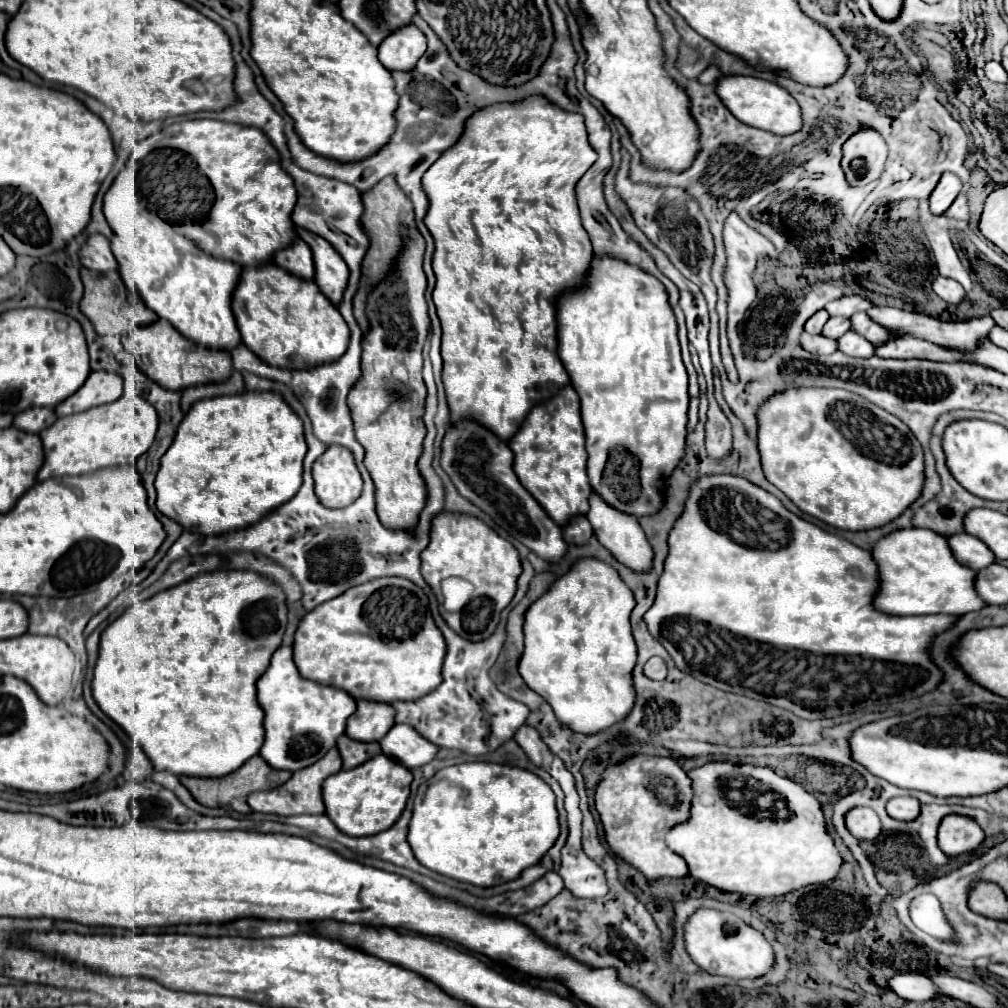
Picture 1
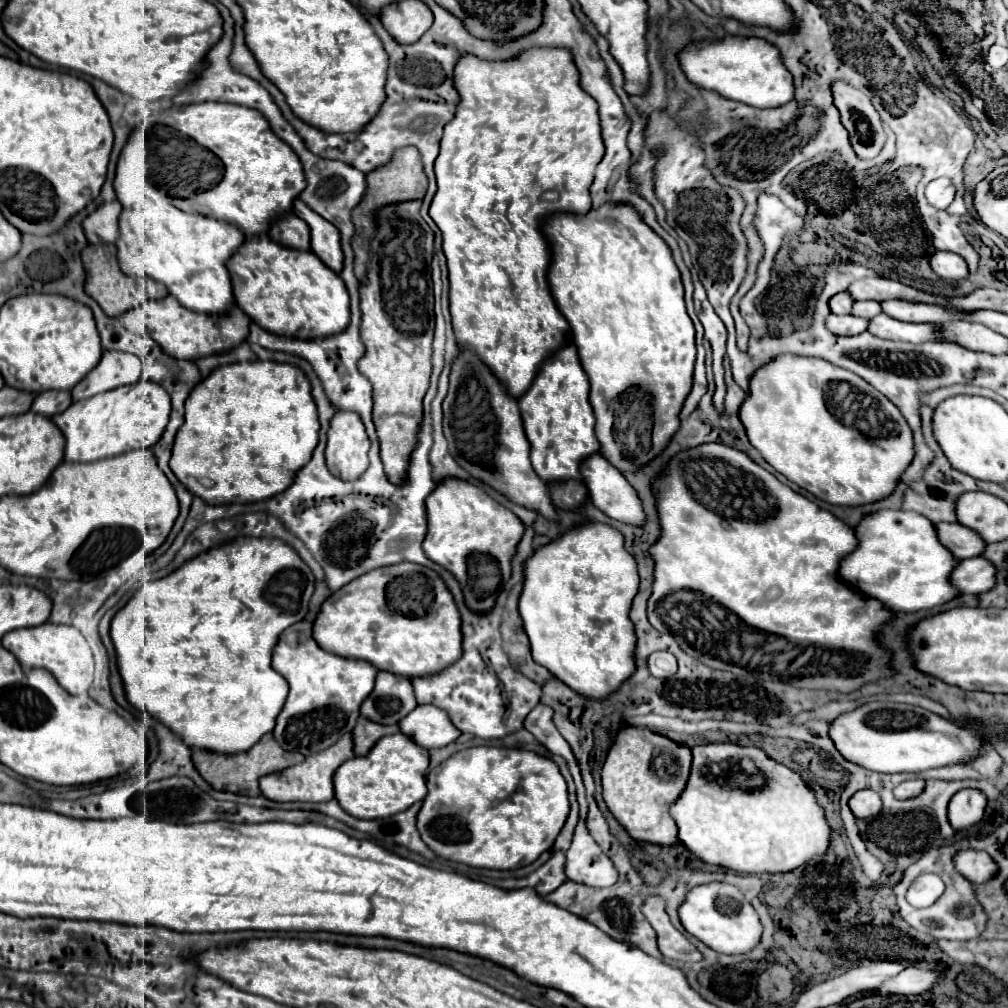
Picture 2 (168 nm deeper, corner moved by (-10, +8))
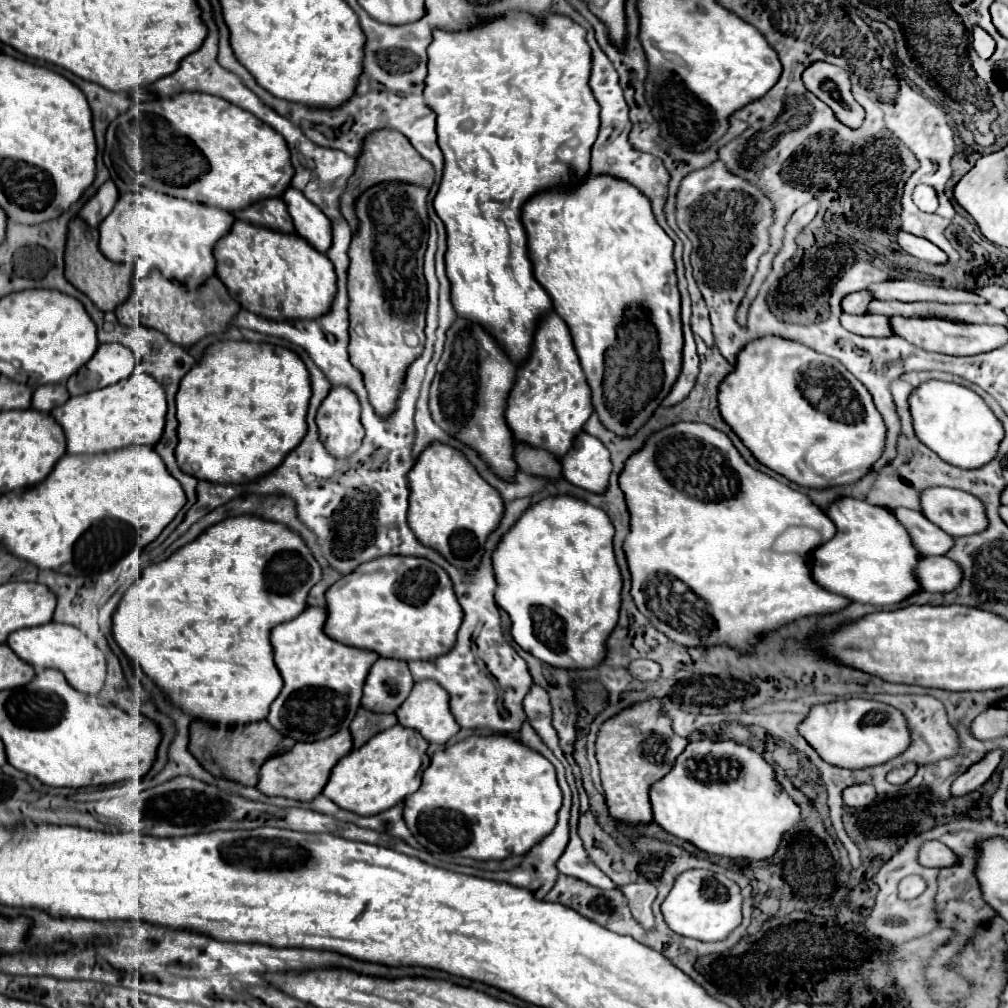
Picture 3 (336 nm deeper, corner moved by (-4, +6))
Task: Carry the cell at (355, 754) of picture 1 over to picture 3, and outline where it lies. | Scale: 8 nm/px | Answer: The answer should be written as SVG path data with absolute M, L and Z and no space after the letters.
M360 708L356 718L350 724L350 732L352 732L352 738L354 738L354 748L360 748L374 734L394 726L396 722L398 722L396 714L374 714L374 712L366 710L366 708Z

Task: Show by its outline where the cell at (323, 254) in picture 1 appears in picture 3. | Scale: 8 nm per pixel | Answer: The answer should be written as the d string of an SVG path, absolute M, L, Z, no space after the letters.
M290 186L282 194L282 200L286 202L288 212L294 220L296 234L306 238L316 250L326 252L330 248L332 228L330 228L330 220L324 216L324 212L318 206L314 206L302 192L298 192L296 188L290 188Z

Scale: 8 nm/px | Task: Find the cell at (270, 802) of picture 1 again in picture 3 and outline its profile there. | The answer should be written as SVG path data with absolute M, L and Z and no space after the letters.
M348 728L338 730L334 736L330 736L326 740L298 742L288 752L272 756L264 762L264 766L260 768L260 780L258 780L256 788L260 792L264 792L266 796L286 796L292 800L308 802L322 792L322 788L328 782L330 770L334 768L338 758L346 756L346 752L350 752L350 750L352 750L352 736L350 736Z

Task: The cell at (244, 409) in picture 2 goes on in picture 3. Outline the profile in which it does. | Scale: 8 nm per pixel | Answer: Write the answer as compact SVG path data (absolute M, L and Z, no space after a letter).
M224 340L208 346L200 362L182 378L176 394L176 416L180 422L176 446L178 466L186 474L220 484L254 482L266 476L304 438L310 396L310 374L298 354L288 348L246 340Z

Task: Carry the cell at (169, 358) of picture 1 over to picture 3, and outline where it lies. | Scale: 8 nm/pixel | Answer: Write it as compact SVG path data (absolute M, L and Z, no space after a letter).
M152 268L146 278L134 282L130 300L136 304L138 318L144 326L164 332L174 344L180 344L184 348L196 344L206 334L224 332L230 320L234 318L234 312L238 312L240 308L240 304L234 302L226 286L216 276L210 276L198 288L188 290L182 284L166 280L156 268Z

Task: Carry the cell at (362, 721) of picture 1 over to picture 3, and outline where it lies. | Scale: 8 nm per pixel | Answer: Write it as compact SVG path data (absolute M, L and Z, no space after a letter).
M378 658L364 684L362 706L372 712L396 712L412 686L412 674L404 660Z

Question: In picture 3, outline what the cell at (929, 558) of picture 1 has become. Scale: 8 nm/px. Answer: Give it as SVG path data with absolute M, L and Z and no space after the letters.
M838 498L826 508L826 516L834 522L836 534L810 554L810 572L818 586L852 602L872 606L898 604L918 592L918 582L914 580L918 552L892 512L858 498Z

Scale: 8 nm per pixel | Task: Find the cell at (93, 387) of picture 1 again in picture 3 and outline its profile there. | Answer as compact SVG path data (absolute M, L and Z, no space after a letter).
M100 344L88 364L84 364L74 376L68 378L70 396L98 390L118 380L124 380L134 370L136 356L124 344Z

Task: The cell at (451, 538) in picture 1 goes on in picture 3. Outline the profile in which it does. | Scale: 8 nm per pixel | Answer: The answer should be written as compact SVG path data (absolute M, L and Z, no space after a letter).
M444 442L428 444L422 450L414 468L408 472L408 486L408 524L416 538L426 546L436 548L442 556L446 556L446 560L464 566L464 569L478 566L482 550L472 554L468 548L475 550L478 544L482 546L490 532L498 526L504 512L504 500L500 498L500 492L476 472L476 468L458 448L452 448Z

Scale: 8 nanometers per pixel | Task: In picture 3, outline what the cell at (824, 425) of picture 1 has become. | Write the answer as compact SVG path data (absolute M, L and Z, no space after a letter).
M782 336L756 338L738 352L732 372L718 386L718 408L726 424L758 462L800 486L826 488L852 484L860 480L882 454L886 426L866 386L836 358Z

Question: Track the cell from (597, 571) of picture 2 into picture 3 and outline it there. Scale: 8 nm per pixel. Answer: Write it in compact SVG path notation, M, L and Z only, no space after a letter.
M548 496L528 506L520 514L520 518L512 524L512 528L500 538L498 546L494 548L492 552L492 566L494 566L494 576L496 576L494 600L510 616L512 638L524 650L532 652L538 660L546 664L556 664L556 668L590 668L590 664L598 664L598 660L602 660L602 642L606 640L606 636L610 636L610 628L614 628L614 624L618 622L618 600L620 600L620 590L622 590L622 576L618 572L616 556L612 550L612 536L614 536L614 526L602 508L596 508L574 496Z

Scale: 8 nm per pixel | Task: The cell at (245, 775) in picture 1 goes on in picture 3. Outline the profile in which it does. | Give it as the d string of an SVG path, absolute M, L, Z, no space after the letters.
M206 720L190 722L190 752L198 758L198 762L214 776L218 778L226 776L228 780L236 780L246 786L256 786L258 770L270 756L282 754L292 746L294 746L294 740L276 732L266 720L250 722L242 726L230 726L230 728L216 726Z

